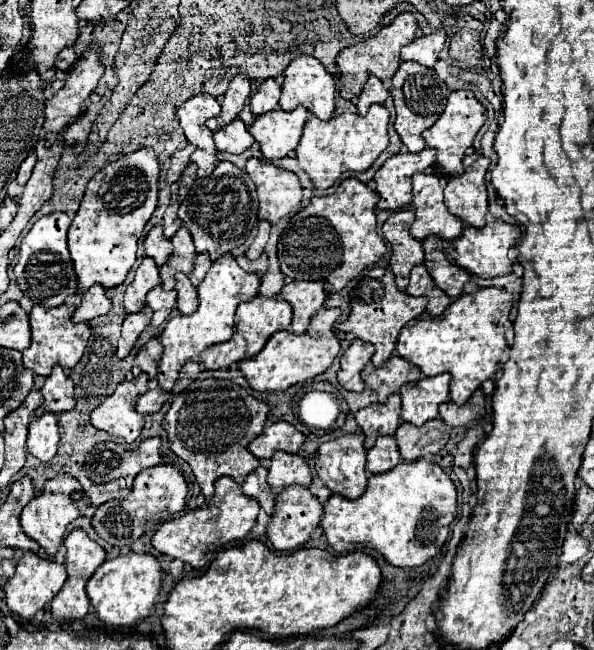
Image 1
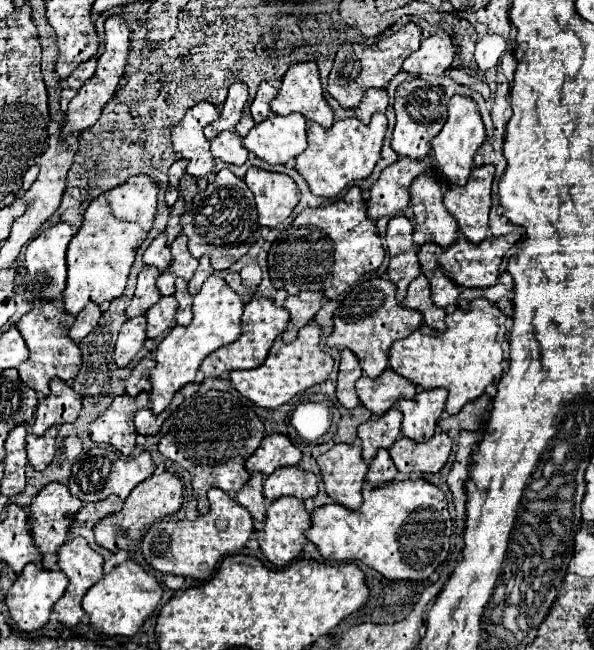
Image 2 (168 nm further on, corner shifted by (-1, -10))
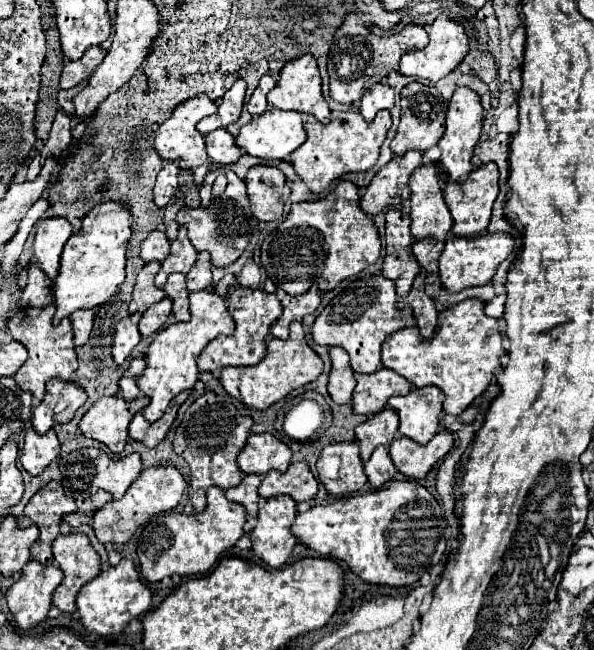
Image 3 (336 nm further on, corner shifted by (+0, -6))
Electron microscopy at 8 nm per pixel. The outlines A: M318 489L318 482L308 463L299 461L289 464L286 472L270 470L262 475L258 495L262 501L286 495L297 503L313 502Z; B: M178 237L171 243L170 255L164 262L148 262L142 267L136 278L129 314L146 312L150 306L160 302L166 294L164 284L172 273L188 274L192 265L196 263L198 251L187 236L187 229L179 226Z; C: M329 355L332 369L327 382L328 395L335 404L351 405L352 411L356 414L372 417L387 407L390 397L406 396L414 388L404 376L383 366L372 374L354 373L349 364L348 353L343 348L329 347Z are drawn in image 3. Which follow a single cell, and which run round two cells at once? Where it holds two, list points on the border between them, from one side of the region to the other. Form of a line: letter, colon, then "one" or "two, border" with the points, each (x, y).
A: one
B: two, border (161, 262), (154, 276), (154, 283), (162, 288)
C: two, border (355, 373), (354, 379), (356, 383), (352, 390), (351, 404)

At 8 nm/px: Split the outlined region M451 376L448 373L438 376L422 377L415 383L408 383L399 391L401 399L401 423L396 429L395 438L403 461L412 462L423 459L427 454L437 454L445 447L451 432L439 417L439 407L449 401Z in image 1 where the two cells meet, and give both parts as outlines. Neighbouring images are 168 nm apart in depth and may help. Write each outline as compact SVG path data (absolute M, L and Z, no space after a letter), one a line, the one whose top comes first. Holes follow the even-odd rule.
M448 373L438 376L422 377L415 383L408 383L399 391L401 399L401 421L423 426L429 420L439 417L439 407L449 401L451 376Z
M437 417L423 426L401 421L393 438L403 461L412 462L423 459L427 454L437 454L448 443L450 432L451 427Z

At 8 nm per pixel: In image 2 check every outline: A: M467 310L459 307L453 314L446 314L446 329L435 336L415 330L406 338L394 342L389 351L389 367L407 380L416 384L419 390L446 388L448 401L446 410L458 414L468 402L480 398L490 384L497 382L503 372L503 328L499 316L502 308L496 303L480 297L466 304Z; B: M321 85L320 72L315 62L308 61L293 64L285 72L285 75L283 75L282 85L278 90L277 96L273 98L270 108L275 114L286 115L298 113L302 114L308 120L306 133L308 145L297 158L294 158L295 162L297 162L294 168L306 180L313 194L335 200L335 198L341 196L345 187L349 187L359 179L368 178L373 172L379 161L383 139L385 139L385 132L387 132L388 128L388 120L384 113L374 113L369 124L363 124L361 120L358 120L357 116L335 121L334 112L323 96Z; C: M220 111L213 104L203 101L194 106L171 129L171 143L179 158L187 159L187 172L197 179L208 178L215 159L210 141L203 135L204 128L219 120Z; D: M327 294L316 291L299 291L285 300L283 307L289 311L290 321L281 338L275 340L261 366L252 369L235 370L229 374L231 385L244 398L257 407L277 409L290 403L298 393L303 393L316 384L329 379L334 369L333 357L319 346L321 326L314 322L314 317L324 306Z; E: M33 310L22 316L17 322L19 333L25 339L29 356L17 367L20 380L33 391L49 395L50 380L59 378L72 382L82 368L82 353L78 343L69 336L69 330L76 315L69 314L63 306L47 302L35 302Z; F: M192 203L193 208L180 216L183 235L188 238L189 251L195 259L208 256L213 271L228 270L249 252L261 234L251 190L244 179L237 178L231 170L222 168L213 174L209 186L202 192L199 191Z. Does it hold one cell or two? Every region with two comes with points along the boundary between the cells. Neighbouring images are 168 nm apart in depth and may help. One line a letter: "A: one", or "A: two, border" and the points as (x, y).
A: one
B: two, border (334, 120), (328, 128), (312, 120), (308, 121)
C: one
D: two, border (313, 321), (304, 325), (296, 338), (289, 343), (281, 337)
E: one
F: one

